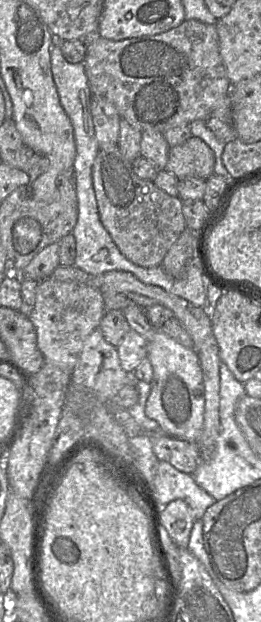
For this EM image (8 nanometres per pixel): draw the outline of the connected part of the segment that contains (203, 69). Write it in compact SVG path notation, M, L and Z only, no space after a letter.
M184 20L179 26L166 32L121 41L112 41L99 37L87 45L86 56L83 60L84 68L88 78L90 91L93 95L103 96L110 101L118 111L119 116L129 122L134 128L141 132L159 131L162 134L179 125L190 125L194 120L206 120L206 118L230 96L231 83L227 77L226 68L220 55L219 37L214 24L205 24L197 20Z

